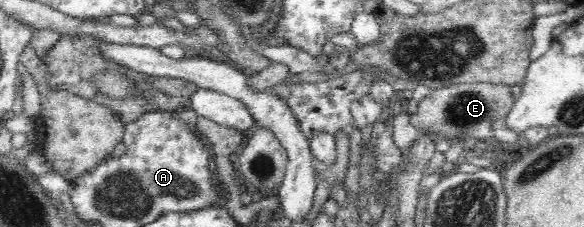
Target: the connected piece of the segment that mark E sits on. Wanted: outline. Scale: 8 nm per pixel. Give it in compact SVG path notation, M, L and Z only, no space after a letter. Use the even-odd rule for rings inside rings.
M475 82L455 84L432 90L417 103L417 112L409 114L410 123L421 135L427 135L435 141L447 139L468 142L472 138L477 142L494 142L492 125L504 119L511 111L516 98L511 87L505 83Z

